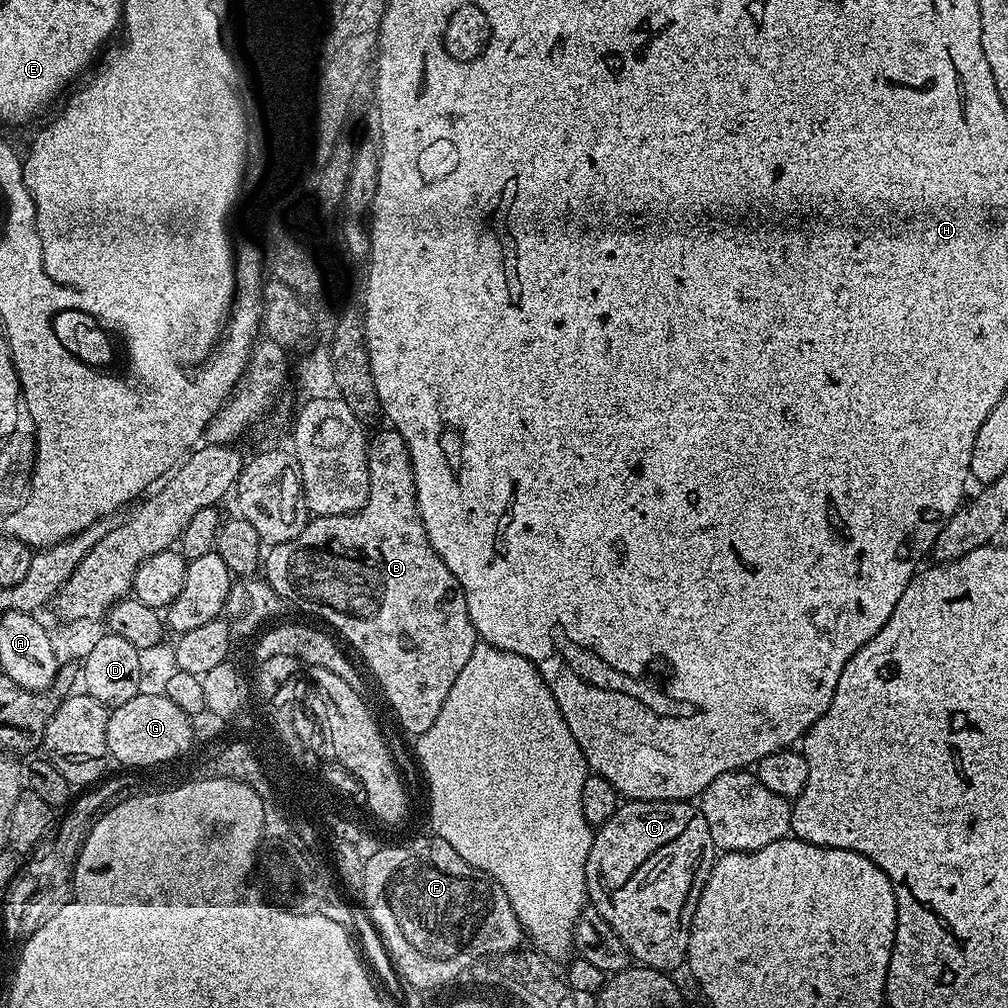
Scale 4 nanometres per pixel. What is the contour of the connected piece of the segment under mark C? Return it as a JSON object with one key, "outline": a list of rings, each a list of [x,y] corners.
{"outline":[[[630,800],[624,803],[621,803],[620,807],[616,809],[616,812],[607,820],[605,824],[599,825],[595,829],[594,835],[591,837],[590,843],[588,845],[588,861],[586,862],[586,886],[588,887],[588,900],[590,901],[591,907],[595,908],[596,913],[599,914],[607,924],[609,924],[614,930],[614,934],[618,934],[618,938],[622,938],[622,942],[626,946],[629,957],[637,965],[643,966],[645,968],[656,968],[659,972],[668,972],[673,970],[685,963],[688,958],[688,943],[690,942],[690,930],[688,929],[692,925],[692,915],[696,909],[696,898],[697,894],[704,889],[704,884],[708,880],[708,875],[712,869],[713,864],[716,862],[716,857],[718,855],[718,849],[716,843],[710,838],[710,826],[706,826],[706,818],[702,818],[699,807],[695,803],[685,802],[683,800]]]}

